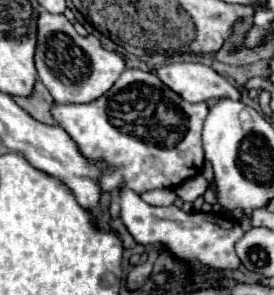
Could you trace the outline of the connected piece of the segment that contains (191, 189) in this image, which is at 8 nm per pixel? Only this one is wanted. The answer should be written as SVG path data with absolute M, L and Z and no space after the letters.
M196 175L196 177L188 179L188 181L184 181L180 187L176 187L176 195L182 201L194 201L194 199L202 197L208 187L210 187L208 179L204 175Z

